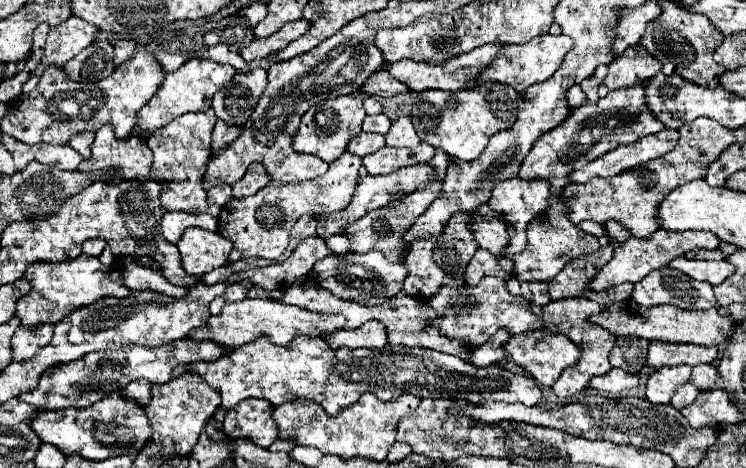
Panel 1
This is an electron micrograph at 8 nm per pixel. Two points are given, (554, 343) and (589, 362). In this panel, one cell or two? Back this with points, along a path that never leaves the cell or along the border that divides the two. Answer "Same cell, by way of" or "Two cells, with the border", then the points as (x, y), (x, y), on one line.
Two cells, with the border (544, 329), (552, 332), (552, 334), (568, 336), (569, 340), (581, 349), (578, 363), (565, 368), (552, 387)

